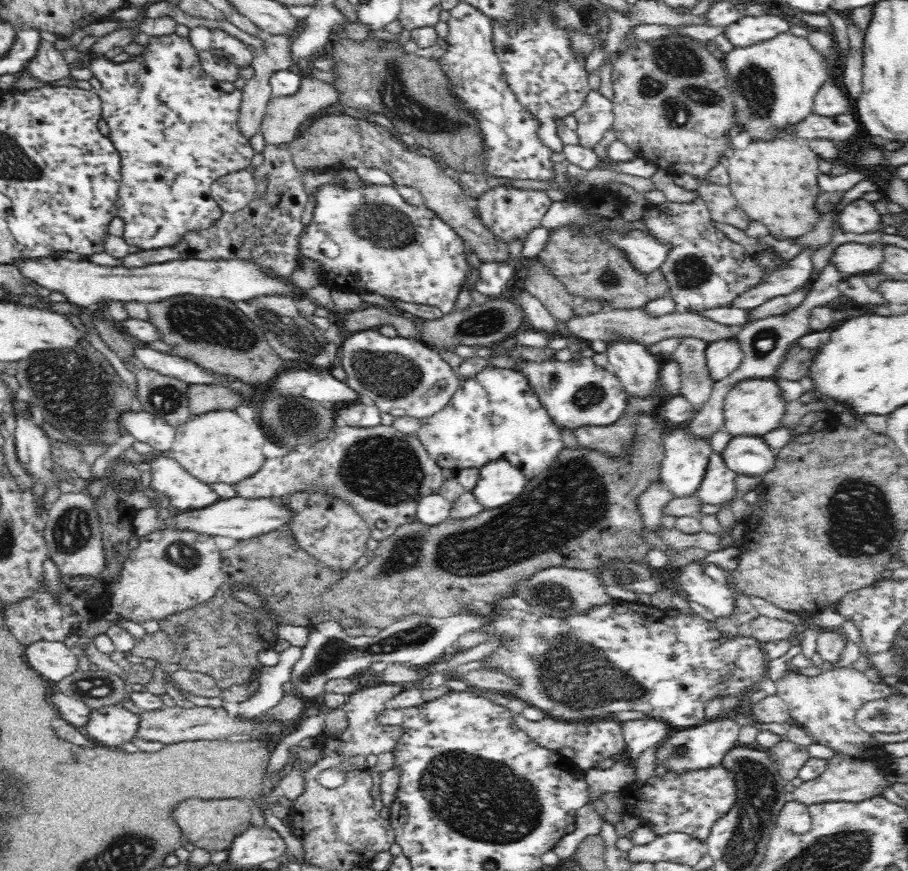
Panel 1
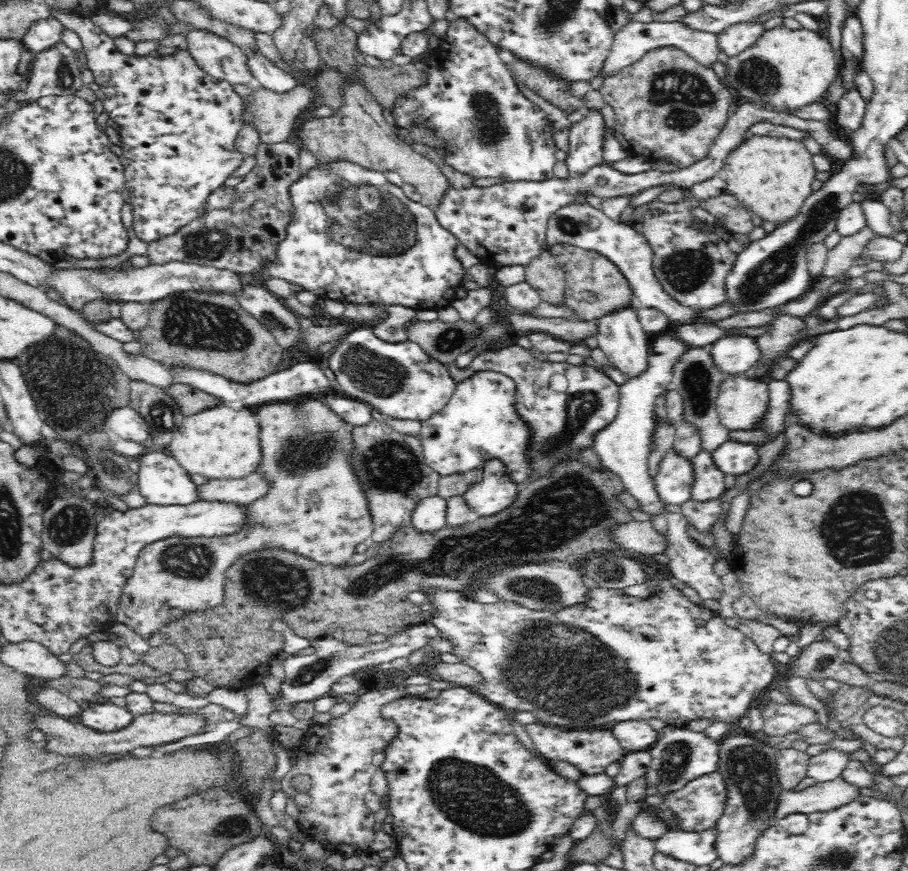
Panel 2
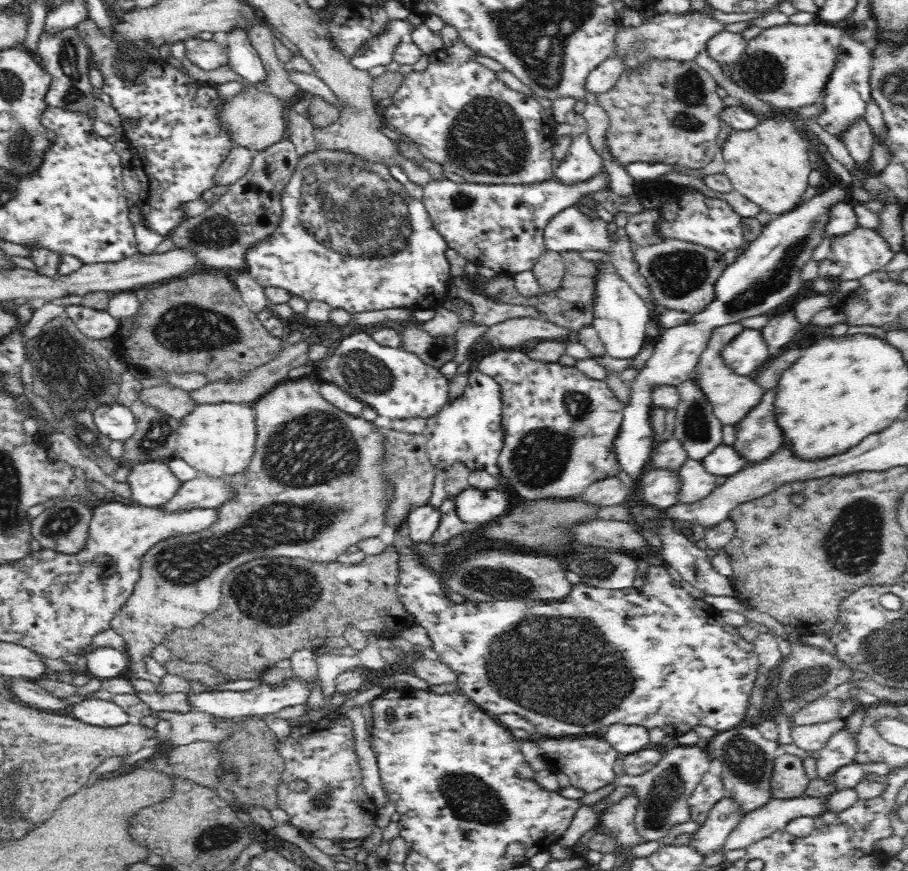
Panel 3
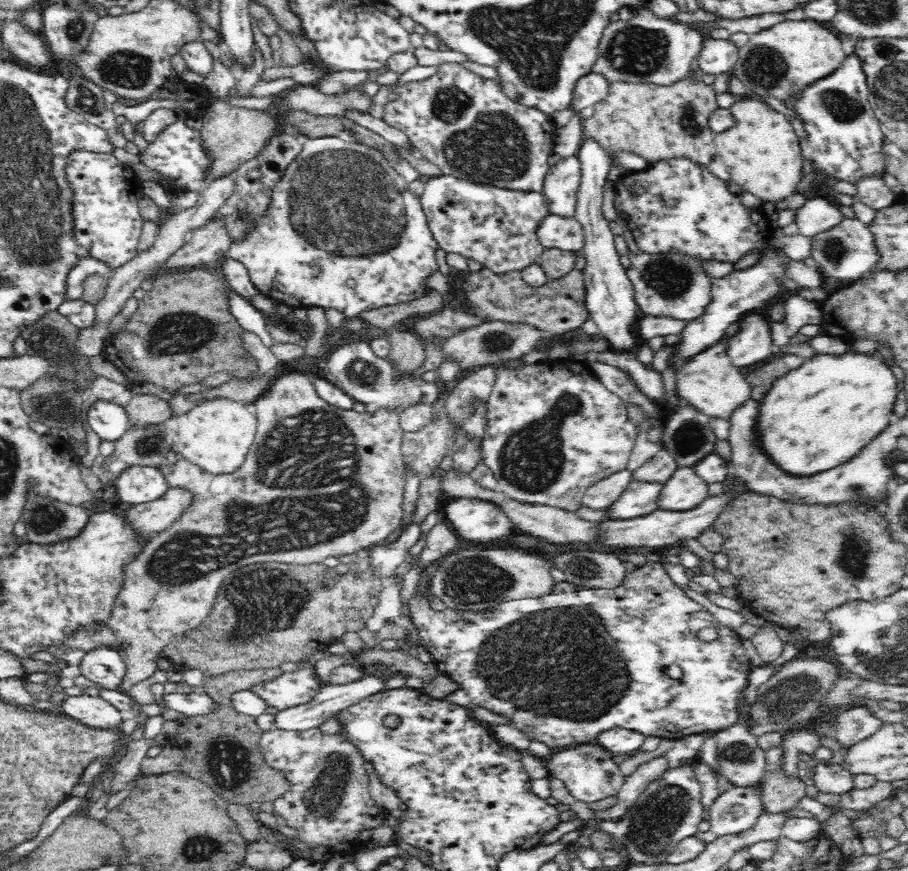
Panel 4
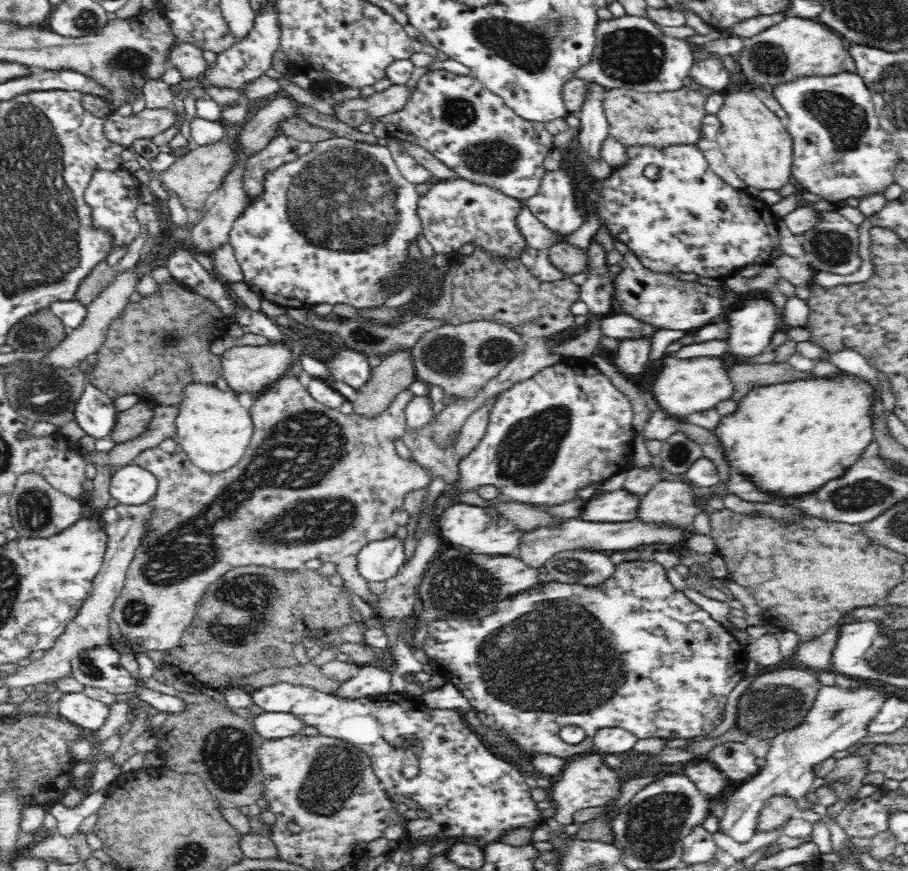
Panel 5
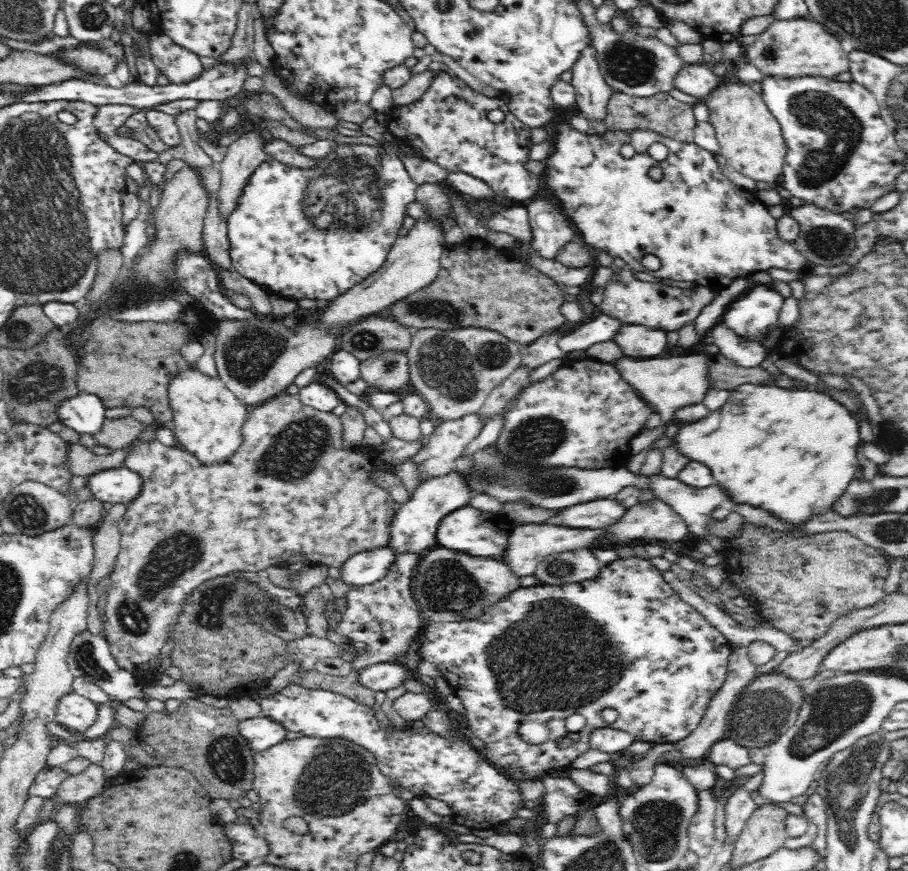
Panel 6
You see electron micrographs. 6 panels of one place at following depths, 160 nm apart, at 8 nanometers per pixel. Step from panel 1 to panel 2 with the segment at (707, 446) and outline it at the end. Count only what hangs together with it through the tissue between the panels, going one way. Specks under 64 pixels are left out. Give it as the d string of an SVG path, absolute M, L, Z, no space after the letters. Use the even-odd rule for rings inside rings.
M671 447L660 462L660 470L655 471L653 481L662 503L671 506L679 506L691 499L691 488L695 480L695 464L692 459L681 456L674 447Z

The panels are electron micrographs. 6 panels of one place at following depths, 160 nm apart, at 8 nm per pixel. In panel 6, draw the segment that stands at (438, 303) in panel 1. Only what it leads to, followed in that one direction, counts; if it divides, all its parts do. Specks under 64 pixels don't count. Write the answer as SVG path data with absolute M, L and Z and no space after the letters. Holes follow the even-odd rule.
M329 140L329 151L320 159L317 159L313 167L296 167L294 165L284 164L278 159L262 162L250 176L248 186L244 188L239 200L239 208L228 216L227 235L230 241L230 256L232 257L232 266L238 274L241 274L249 281L256 282L260 286L266 286L270 295L280 294L282 298L290 300L332 300L344 296L346 292L366 280L368 276L378 272L388 258L389 252L398 240L398 232L404 226L404 220L408 216L408 206L416 201L417 184L410 178L404 163L386 147L382 145L364 145L364 144L338 144Z

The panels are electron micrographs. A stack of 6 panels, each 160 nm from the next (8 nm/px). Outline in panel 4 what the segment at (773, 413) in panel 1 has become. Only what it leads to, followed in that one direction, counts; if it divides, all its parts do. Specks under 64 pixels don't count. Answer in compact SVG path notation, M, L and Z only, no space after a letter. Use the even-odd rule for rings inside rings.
M724 336L704 349L704 352L696 354L688 364L684 364L676 372L675 380L681 405L692 404L714 419L730 421L734 412L752 399L752 386L746 382L738 367L731 363L731 358L727 355L728 340L729 338Z

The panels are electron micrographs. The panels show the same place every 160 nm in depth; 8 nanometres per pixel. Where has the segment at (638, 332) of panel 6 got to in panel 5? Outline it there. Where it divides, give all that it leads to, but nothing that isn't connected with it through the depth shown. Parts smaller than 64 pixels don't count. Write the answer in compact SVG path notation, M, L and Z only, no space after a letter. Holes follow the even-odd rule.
M643 338L621 339L617 350L612 353L614 368L624 376L637 376L637 380L640 381L640 374L646 370L648 364L648 344L650 340Z

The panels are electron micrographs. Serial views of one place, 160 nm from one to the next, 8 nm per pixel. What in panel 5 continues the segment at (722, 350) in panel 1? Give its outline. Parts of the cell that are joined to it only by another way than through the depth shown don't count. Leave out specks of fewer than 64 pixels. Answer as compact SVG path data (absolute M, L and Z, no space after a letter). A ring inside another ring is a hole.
M770 299L746 300L727 313L728 351L740 358L754 358L768 351L770 338L779 330L778 311Z

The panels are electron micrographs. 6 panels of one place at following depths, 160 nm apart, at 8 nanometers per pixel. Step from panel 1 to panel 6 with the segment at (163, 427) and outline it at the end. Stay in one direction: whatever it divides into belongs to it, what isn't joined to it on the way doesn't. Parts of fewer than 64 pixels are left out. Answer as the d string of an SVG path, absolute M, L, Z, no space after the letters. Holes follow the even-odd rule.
M81 393L66 400L58 410L62 425L80 435L96 436L104 427L107 407L100 396Z

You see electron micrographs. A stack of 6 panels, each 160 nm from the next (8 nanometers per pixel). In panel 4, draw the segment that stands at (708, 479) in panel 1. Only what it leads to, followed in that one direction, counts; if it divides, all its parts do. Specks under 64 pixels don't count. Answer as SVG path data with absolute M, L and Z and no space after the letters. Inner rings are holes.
M693 467L679 468L664 483L660 494L660 509L686 510L698 506L708 496L708 481L703 480Z

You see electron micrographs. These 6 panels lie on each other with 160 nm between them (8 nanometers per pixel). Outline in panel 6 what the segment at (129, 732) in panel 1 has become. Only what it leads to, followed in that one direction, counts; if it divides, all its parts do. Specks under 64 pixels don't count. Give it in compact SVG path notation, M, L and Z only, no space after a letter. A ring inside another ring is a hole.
M72 691L58 701L54 721L68 729L84 732L92 724L96 724L96 718L96 703Z

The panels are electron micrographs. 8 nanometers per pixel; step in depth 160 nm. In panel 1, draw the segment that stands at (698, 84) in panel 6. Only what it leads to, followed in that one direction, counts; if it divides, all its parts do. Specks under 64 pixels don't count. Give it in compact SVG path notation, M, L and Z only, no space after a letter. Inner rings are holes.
M773 11L756 17L742 16L726 26L724 34L734 47L747 47L786 34L792 26L790 18L782 18Z

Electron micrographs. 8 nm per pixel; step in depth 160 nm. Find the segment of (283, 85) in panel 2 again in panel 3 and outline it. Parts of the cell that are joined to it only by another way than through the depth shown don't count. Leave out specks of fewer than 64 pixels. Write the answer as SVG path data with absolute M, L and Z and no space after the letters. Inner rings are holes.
M230 30L226 38L231 68L255 84L266 83L268 72L257 50L247 41L245 30Z

